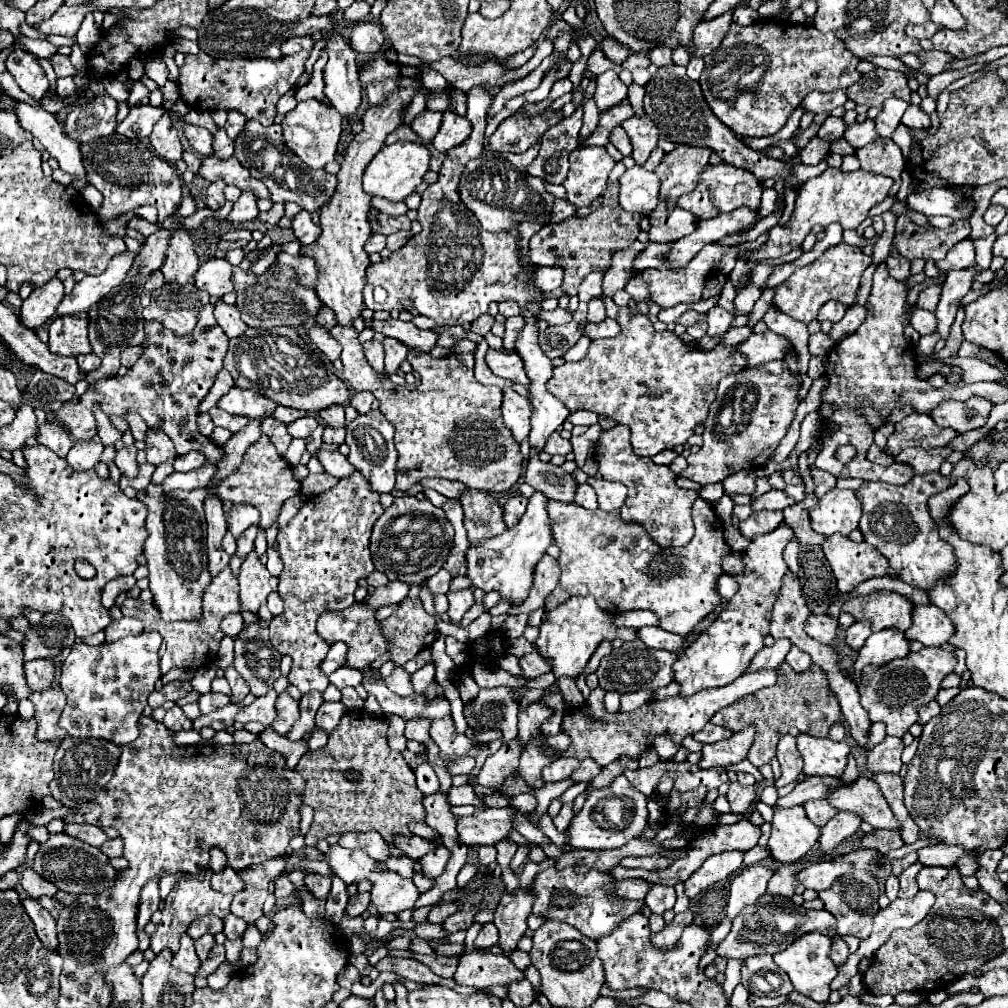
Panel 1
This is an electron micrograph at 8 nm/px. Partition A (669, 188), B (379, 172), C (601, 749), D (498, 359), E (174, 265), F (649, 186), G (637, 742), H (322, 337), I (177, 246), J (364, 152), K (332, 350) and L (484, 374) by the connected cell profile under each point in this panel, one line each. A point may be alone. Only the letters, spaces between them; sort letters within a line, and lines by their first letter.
A
B
C G
D
E I
F
H K
J
L

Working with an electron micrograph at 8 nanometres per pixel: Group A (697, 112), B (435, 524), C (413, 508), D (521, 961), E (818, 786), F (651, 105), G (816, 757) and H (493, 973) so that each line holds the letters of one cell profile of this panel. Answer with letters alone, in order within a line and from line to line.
A F
B C
D
E
G
H

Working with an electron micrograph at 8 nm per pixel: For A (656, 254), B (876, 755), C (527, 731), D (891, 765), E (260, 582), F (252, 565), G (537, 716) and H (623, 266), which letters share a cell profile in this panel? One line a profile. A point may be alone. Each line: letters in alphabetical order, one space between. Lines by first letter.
A
B D
C G
E F
H

